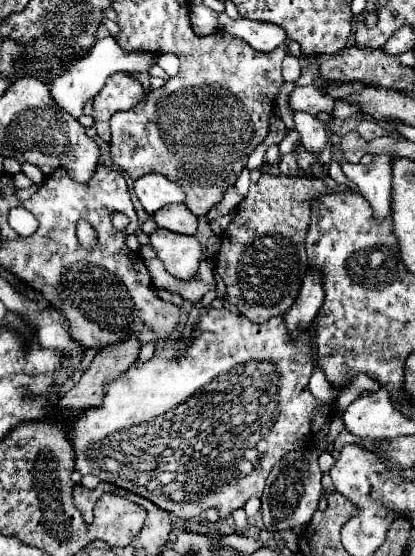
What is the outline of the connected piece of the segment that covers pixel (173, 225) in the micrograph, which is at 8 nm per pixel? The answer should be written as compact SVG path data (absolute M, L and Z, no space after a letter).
M167 204L153 216L153 220L157 222L159 228L165 228L177 234L193 236L197 232L197 218L193 212L189 212L185 204Z

